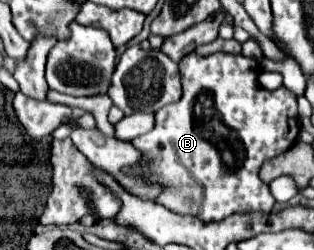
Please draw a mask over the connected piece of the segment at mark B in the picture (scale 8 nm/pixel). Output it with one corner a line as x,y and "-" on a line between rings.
190,53
178,67
182,75
180,101
158,109
154,129
132,141
132,145
144,153
144,165
136,171
152,175
164,187
164,193
156,203
166,205
180,215
196,215
202,221
222,221
238,211
270,211
274,197
258,173
264,161
288,151
298,139
296,97
286,87
272,93
260,89
260,85
256,85
260,65
242,53
212,53
208,57

